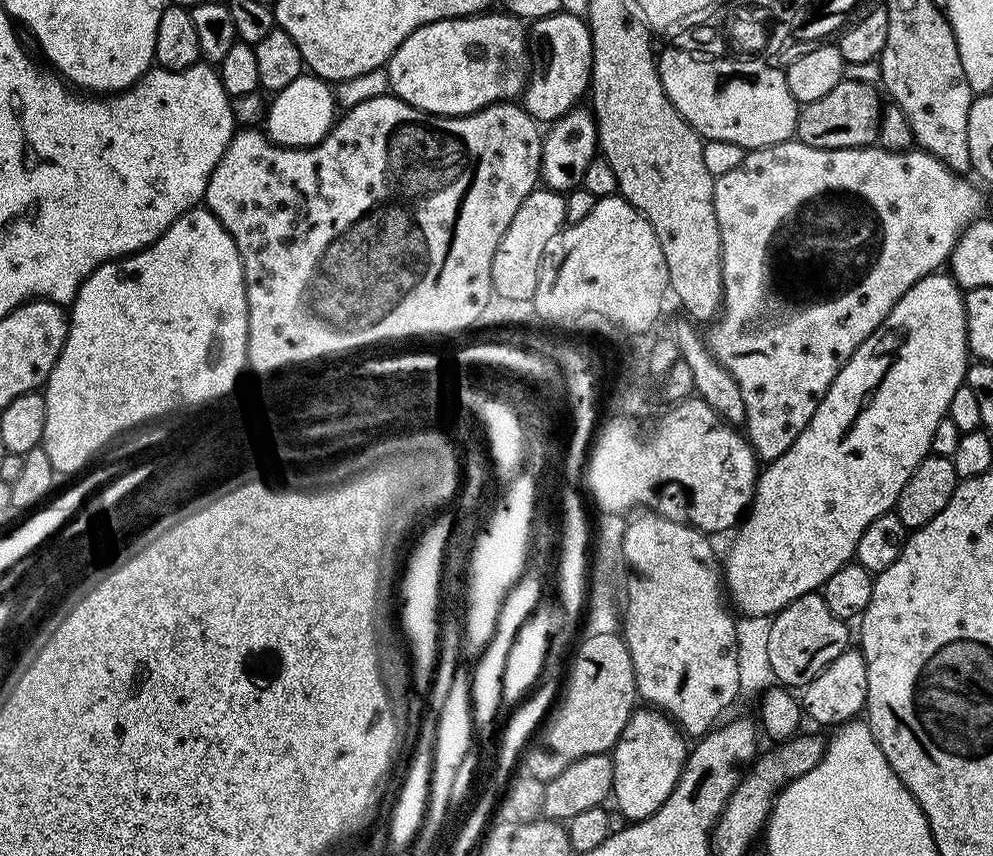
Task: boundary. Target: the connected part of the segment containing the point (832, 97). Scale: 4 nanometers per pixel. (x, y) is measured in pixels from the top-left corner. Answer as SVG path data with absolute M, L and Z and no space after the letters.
M845 78L822 98L803 105L796 113L795 139L806 146L842 150L843 148L867 148L877 143L880 135L881 93L864 80Z

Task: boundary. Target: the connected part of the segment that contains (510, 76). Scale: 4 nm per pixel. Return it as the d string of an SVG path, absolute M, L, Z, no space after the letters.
M485 10L475 16L459 16L456 20L439 20L430 22L426 26L416 28L406 39L400 43L398 50L388 59L386 71L388 74L388 87L401 100L405 100L410 106L420 108L424 112L433 112L435 116L469 116L472 112L478 112L497 102L508 102L519 97L524 91L524 85L530 75L530 36L519 16L509 14L503 10Z

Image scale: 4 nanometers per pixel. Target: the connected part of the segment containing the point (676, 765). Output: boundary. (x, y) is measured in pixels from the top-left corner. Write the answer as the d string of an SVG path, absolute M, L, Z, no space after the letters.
M656 710L644 711L648 712L638 713L639 711L637 711L634 718L629 719L628 725L622 730L622 734L616 737L616 743L610 749L612 769L614 770L612 796L614 801L616 800L617 806L620 807L621 814L626 819L637 820L637 822L643 822L650 818L666 802L666 798L670 797L683 773L684 764L687 762L690 751L689 741L685 739L679 727L669 717Z

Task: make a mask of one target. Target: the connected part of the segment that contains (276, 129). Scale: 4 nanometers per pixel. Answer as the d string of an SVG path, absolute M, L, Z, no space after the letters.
M301 74L271 99L266 108L266 132L286 148L311 148L332 127L338 116L333 89L319 76Z

